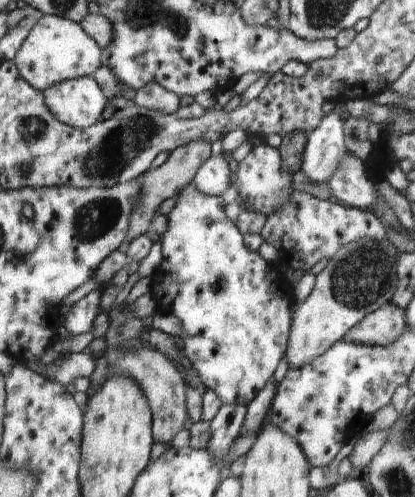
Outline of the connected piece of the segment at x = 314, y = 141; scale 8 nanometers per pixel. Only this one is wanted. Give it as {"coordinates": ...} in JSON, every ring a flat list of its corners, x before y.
{"coordinates":[[324,115,318,127,307,135,301,170,312,183,328,183,347,152,343,130,344,115]]}

